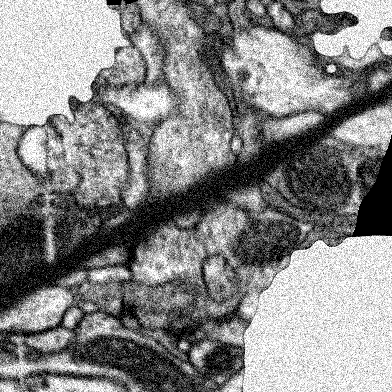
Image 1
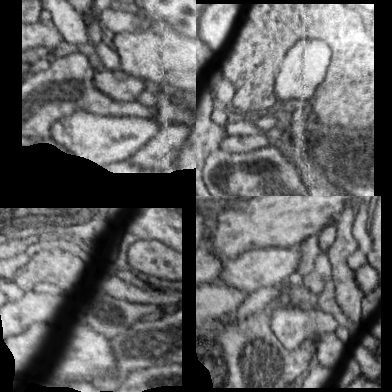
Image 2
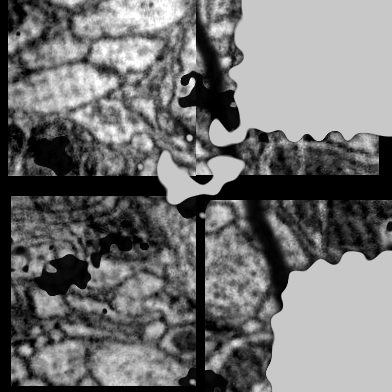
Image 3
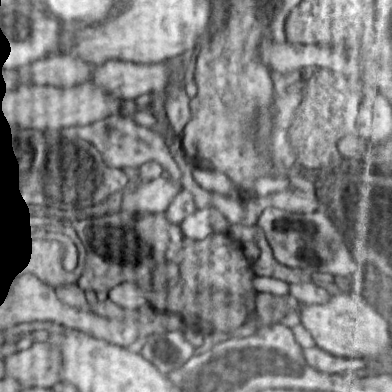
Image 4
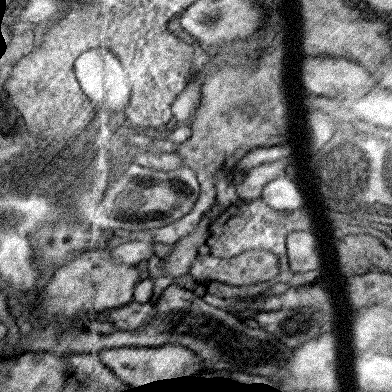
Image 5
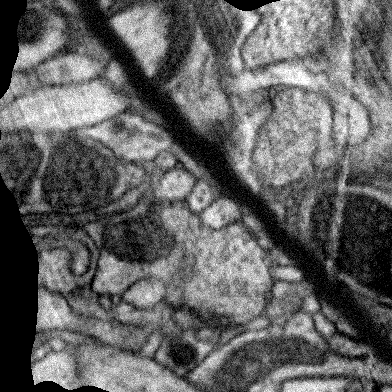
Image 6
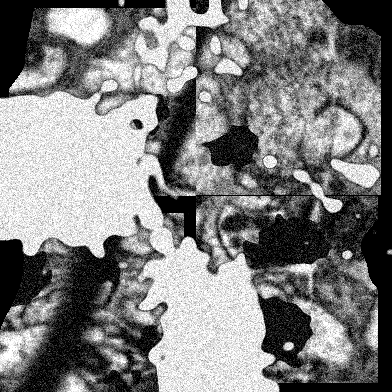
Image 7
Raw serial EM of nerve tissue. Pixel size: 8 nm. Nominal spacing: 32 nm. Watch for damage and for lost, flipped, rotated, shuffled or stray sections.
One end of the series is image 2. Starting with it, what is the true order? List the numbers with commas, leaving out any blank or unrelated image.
2, 5, 7, 1, 4, 6, 3

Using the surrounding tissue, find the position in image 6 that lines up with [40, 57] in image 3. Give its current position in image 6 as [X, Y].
[64, 70]

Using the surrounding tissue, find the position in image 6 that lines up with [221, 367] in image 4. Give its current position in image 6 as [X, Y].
[241, 360]

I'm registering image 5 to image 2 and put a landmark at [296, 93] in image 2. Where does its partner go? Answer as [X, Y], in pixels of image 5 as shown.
[107, 106]

